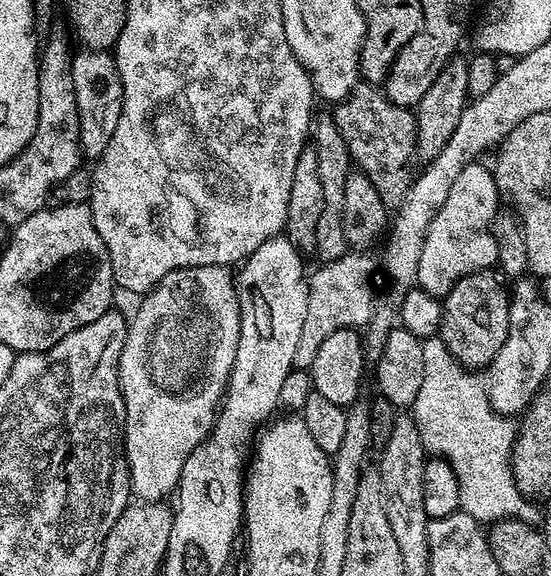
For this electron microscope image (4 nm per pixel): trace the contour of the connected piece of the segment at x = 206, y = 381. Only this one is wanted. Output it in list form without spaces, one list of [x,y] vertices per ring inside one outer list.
[[[205,264],[203,266],[189,266],[178,268],[161,282],[155,285],[150,292],[142,297],[139,309],[135,317],[130,317],[127,325],[127,337],[125,346],[121,350],[119,359],[119,385],[123,387],[123,401],[127,411],[127,421],[123,424],[123,445],[127,453],[127,468],[131,471],[131,486],[134,495],[143,502],[157,502],[176,491],[179,487],[179,475],[185,466],[185,458],[196,448],[201,441],[207,439],[211,434],[211,427],[215,425],[215,417],[222,405],[223,397],[227,391],[227,383],[233,370],[233,362],[237,358],[237,342],[241,334],[241,318],[239,317],[239,290],[236,277],[230,267],[222,264]]]

